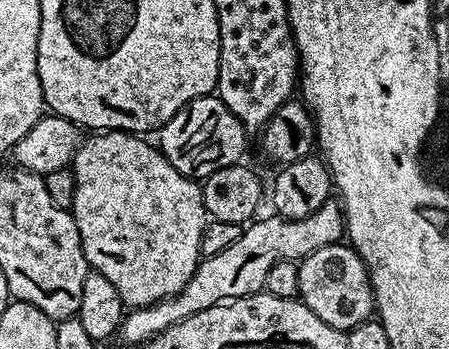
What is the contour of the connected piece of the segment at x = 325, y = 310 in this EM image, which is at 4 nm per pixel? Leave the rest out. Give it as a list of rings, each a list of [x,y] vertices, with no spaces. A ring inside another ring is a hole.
[[[349,244],[319,248],[299,262],[299,298],[319,320],[331,324],[331,328],[348,332],[375,314],[373,285],[365,261]]]

